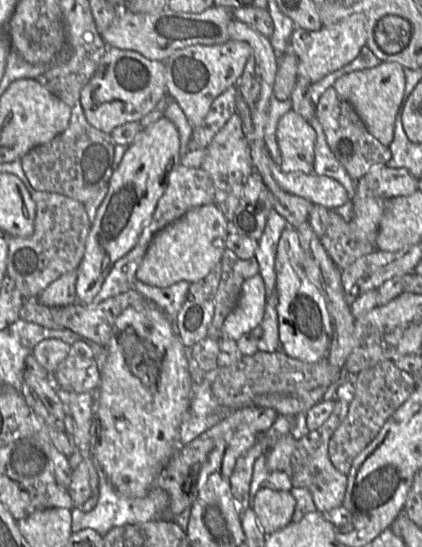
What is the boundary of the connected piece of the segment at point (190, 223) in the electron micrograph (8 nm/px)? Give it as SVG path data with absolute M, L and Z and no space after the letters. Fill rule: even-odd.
M216 203L195 207L154 236L136 272L136 279L161 288L182 280L197 282L221 260L228 234L229 222Z

